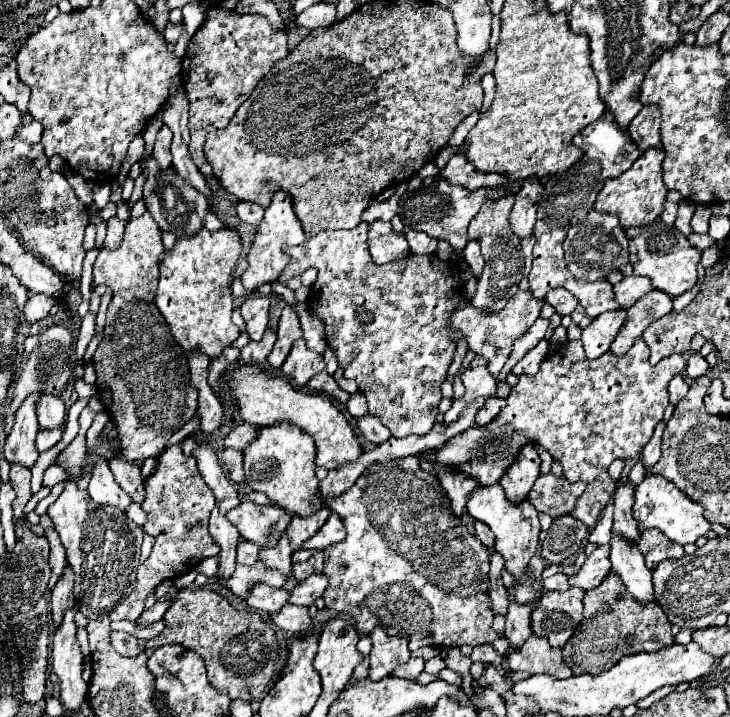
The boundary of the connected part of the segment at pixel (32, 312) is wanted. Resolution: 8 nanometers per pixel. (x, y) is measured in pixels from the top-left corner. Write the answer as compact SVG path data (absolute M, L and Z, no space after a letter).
M31 295L25 305L25 311L23 311L27 323L35 323L35 321L41 321L43 317L47 317L53 305L55 305L55 299L47 297L47 295Z

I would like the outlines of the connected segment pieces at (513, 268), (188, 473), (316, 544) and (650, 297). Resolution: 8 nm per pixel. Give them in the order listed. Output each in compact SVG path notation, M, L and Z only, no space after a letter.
M511 193L507 195L507 199L499 199L495 207L483 207L483 211L479 211L469 227L469 237L481 243L481 255L485 259L483 273L477 277L477 291L471 299L471 305L481 311L499 313L501 309L505 309L507 301L517 293L519 281L523 279L525 255L519 247L519 237L509 229L509 211L513 207L513 199L515 195Z
M181 443L171 445L157 457L157 471L145 479L145 499L141 503L141 509L147 513L147 521L143 523L143 531L147 535L155 537L155 547L145 563L137 569L137 581L133 587L133 593L121 601L109 617L115 619L127 619L135 621L145 609L147 595L163 581L181 577L195 569L203 559L215 557L219 553L219 547L213 543L207 527L209 527L209 515L215 507L215 495L203 483L203 477L199 475L197 463L193 457L183 455Z
M331 513L327 523L307 541L303 541L301 549L325 549L327 545L333 545L337 541L343 541L345 539L345 527L339 519L339 515Z
M661 291L645 293L635 305L627 309L627 319L619 335L611 343L609 351L613 355L625 355L633 347L635 339L643 335L645 327L649 327L653 321L661 319L663 315L671 313L671 309L673 309L673 299L669 295L663 295Z

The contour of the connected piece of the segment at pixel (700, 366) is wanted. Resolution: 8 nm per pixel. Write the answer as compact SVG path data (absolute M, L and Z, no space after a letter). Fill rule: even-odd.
M693 353L693 361L687 363L687 375L689 375L691 379L697 379L697 377L701 377L701 375L705 375L705 373L707 373L707 361L703 359L703 355Z

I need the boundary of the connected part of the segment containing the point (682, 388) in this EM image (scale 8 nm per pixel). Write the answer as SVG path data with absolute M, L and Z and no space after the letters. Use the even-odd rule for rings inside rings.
M675 375L673 379L671 379L671 383L669 383L669 401L673 403L673 405L677 405L685 395L687 395L687 391L689 391L689 385L685 383L685 379L681 377L681 375Z

